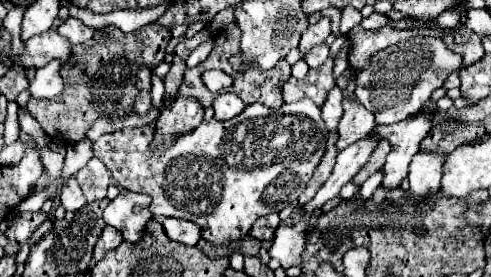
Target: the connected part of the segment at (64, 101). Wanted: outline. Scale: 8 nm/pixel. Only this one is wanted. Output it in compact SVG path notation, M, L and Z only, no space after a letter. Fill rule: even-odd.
M147 24L135 32L123 34L119 28L105 28L109 42L105 44L79 44L75 46L73 60L61 70L65 88L53 100L31 98L27 110L41 124L47 136L61 140L63 144L73 144L87 138L87 130L95 120L121 120L133 112L133 102L139 88L133 84L139 68L147 66L153 70L165 58L165 48L171 38L169 30L159 24Z

